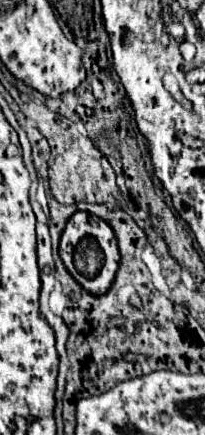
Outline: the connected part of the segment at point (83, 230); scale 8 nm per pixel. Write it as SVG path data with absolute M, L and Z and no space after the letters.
M75 211L61 233L59 243L59 255L67 267L67 271L79 281L87 291L101 295L111 287L115 271L119 267L119 251L117 251L117 239L109 223L99 219L97 215L91 215L87 211Z

